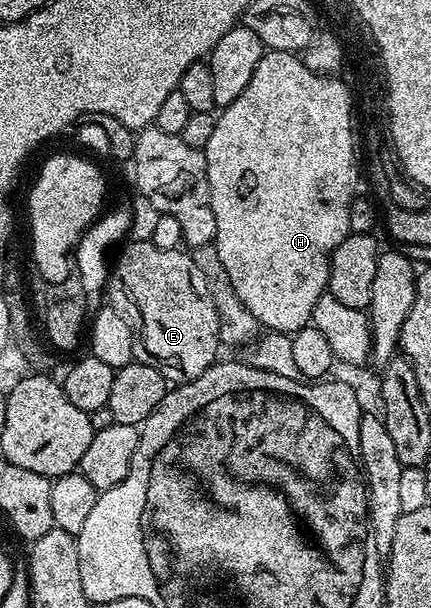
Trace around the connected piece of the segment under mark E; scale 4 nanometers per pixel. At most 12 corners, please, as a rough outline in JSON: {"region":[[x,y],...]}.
{"region":[[129,242],[106,299],[172,385],[222,351],[202,269]]}

